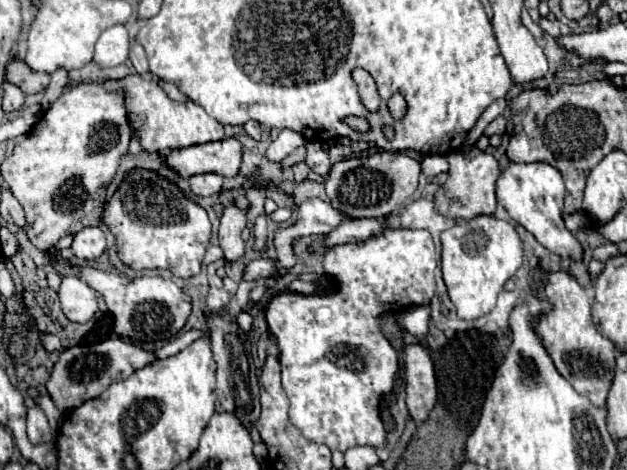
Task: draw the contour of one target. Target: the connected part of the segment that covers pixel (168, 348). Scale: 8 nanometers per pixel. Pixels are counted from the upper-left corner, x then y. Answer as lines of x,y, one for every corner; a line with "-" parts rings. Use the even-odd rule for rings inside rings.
190,329
190,331
184,331
180,333
174,340
165,343
161,348
155,351
156,359
166,359
176,353
186,349
188,345
192,345
196,339
200,339
202,335
207,335
206,331
200,329

